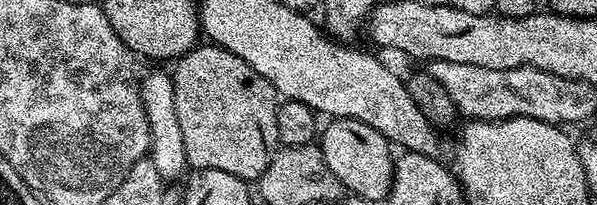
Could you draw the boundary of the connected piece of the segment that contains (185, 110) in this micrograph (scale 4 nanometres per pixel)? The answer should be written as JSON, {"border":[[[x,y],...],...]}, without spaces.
{"border":[[[200,43],[190,52],[182,54],[171,74],[174,111],[178,111],[178,127],[182,127],[182,144],[186,147],[189,166],[193,170],[227,171],[230,175],[238,175],[243,181],[259,182],[266,167],[270,167],[272,156],[281,148],[276,114],[278,94],[274,86],[262,79],[250,63],[215,43]]]}

